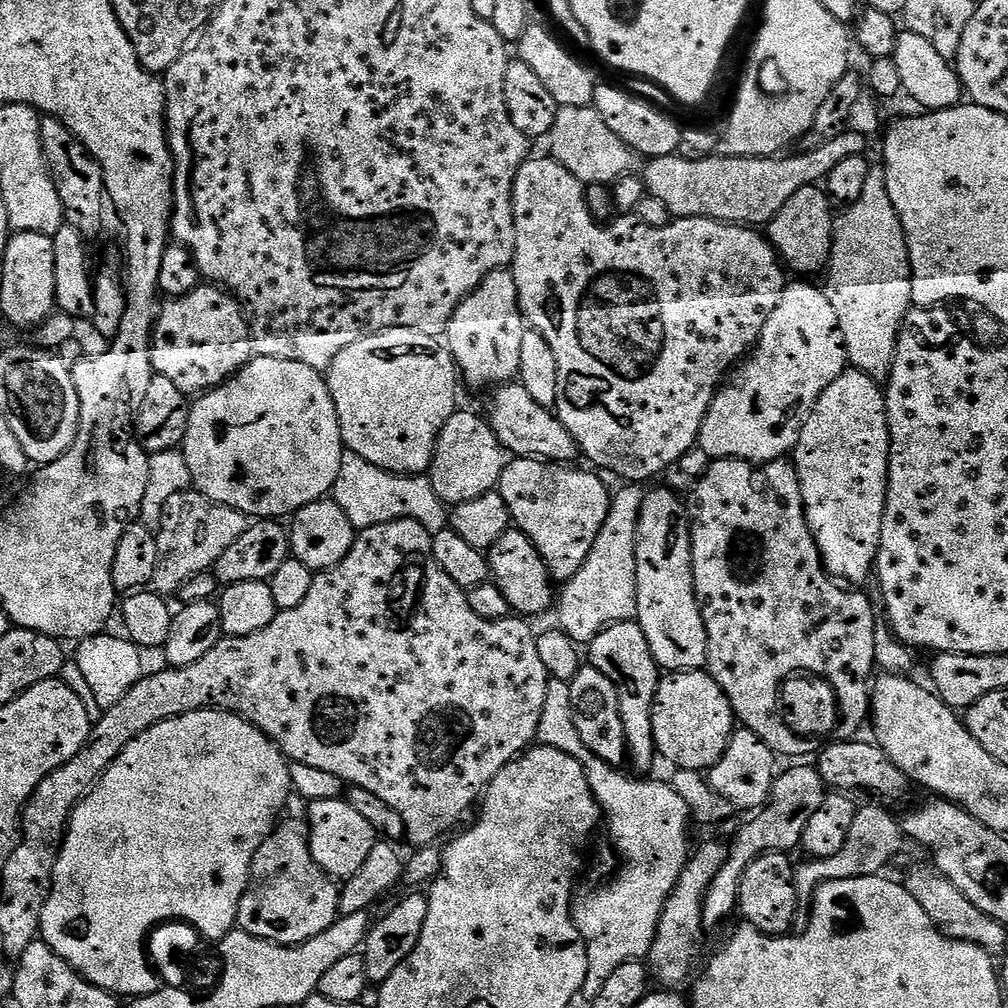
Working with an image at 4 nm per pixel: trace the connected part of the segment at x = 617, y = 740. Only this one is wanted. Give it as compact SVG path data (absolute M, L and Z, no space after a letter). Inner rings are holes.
M581 666L570 686L570 714L574 717L574 727L578 730L578 738L582 738L582 746L599 758L601 764L620 766L628 760L628 743L624 734L620 707L618 706L618 690L602 670L591 666Z

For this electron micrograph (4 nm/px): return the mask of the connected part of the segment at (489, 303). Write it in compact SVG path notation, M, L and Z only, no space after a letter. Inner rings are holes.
M511 271L491 272L479 288L464 297L448 323L446 347L456 360L463 383L465 380L472 388L488 389L513 383L520 374L522 334L525 330L526 321L520 310L518 290Z

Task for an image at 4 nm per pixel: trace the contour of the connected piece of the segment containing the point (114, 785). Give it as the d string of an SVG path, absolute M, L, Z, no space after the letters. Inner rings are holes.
M205 710L202 712L187 712L184 716L175 716L173 720L163 720L150 730L138 734L114 758L114 762L100 776L88 795L76 805L68 826L64 829L64 840L60 843L60 853L56 856L56 865L52 871L52 889L48 895L46 906L42 910L40 936L58 954L58 958L74 969L79 976L84 976L94 986L123 998L139 998L159 992L162 985L144 969L144 960L140 960L140 932L152 924L152 920L167 918L169 914L184 914L188 920L196 920L204 932L208 932L209 942L219 942L236 928L236 915L242 894L248 885L248 871L252 869L252 859L262 846L277 823L276 815L284 808L284 803L290 797L289 761L280 747L273 742L262 730L258 730L250 722L246 722L234 712Z

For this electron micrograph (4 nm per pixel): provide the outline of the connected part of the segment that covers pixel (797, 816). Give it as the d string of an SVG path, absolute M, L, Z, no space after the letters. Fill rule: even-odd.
M815 767L792 768L789 772L781 771L777 775L767 804L753 815L756 817L749 824L739 825L738 831L731 837L732 845L727 845L723 864L708 883L702 909L702 924L705 929L718 927L731 912L737 911L740 879L746 866L750 866L754 858L767 852L791 853L792 848L800 848L800 836L806 830L806 822L810 822L814 810L822 806L825 795L826 786L821 782L820 773Z

